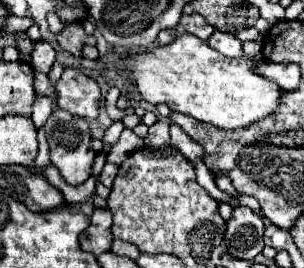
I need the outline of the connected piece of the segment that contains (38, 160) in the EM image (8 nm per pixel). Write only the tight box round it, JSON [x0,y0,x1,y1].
[33,129,51,171]

